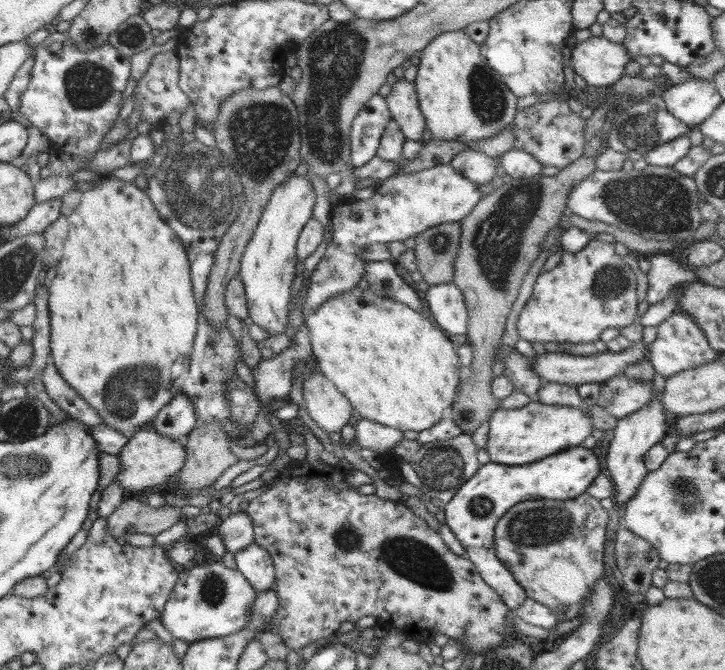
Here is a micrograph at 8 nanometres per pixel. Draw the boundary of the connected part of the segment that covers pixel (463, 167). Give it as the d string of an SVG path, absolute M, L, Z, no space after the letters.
M472 149L460 151L449 162L450 166L476 184L488 184L496 176L497 163L491 156Z

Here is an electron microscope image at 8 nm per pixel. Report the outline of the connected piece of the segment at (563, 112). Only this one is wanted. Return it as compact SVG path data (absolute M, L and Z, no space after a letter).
M546 98L533 106L517 110L511 122L514 130L514 148L532 154L542 166L563 169L584 155L584 128L586 119L573 112L565 99Z

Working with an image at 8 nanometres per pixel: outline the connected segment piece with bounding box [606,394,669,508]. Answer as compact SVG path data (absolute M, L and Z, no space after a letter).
M653 394L653 396L648 401L648 405L642 409L629 414L624 419L617 419L616 428L613 431L614 438L608 446L606 470L608 470L609 477L615 484L615 502L622 508L626 507L628 499L636 493L640 481L648 473L645 466L645 455L652 447L660 444L668 433L666 419L669 413L662 404L662 394Z

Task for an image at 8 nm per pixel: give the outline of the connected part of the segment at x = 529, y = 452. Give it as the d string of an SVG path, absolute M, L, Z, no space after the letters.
M530 401L516 408L498 408L491 415L486 450L492 462L522 466L536 462L566 450L580 446L594 432L594 423L584 406L574 408L562 405L545 405L543 402Z

